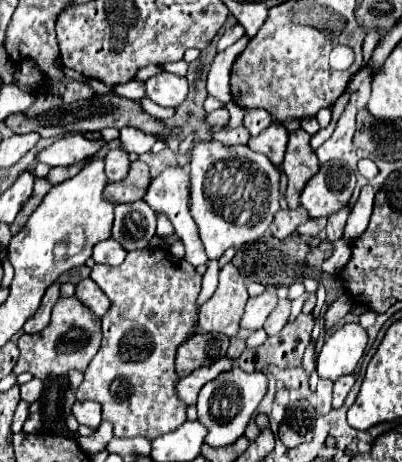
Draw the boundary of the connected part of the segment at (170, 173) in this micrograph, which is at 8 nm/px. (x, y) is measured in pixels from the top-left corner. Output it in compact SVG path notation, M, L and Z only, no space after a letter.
M168 166L160 176L152 178L144 198L144 202L148 202L156 212L164 212L170 222L174 224L174 230L176 230L176 236L184 242L186 246L186 260L194 266L200 266L200 264L206 264L206 252L204 252L204 246L198 238L198 228L190 216L190 174L186 168L182 166Z

